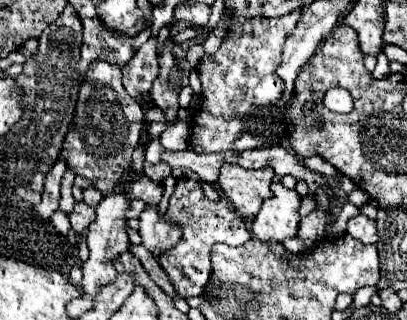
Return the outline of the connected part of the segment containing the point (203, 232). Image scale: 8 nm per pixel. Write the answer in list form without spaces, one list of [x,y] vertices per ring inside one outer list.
[[[177,179],[175,191],[169,199],[169,207],[167,207],[167,217],[171,221],[181,223],[183,227],[183,235],[179,239],[179,243],[171,249],[165,251],[159,257],[161,267],[167,271],[169,279],[175,283],[175,289],[181,297],[193,297],[193,295],[203,295],[207,281],[211,279],[211,267],[209,267],[209,253],[211,247],[215,243],[225,243],[225,245],[243,245],[251,239],[251,233],[247,231],[247,225],[241,217],[237,217],[231,209],[229,209],[229,201],[221,199],[221,201],[209,201],[203,195],[201,189],[201,181],[195,179]]]

